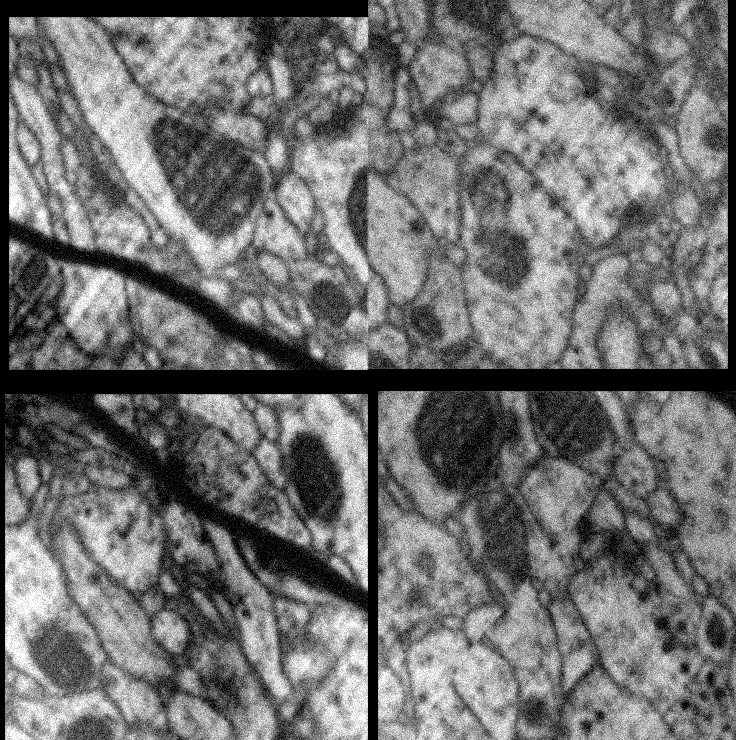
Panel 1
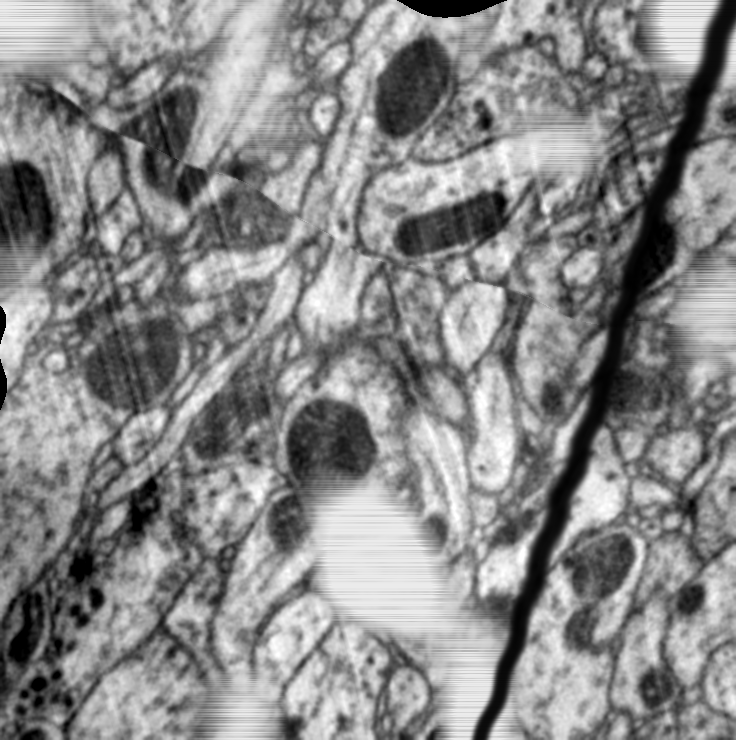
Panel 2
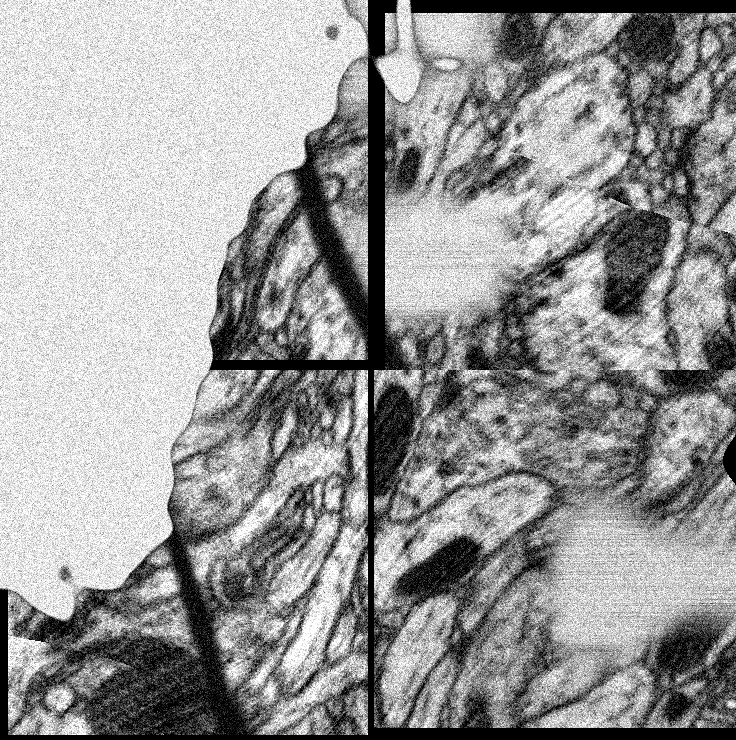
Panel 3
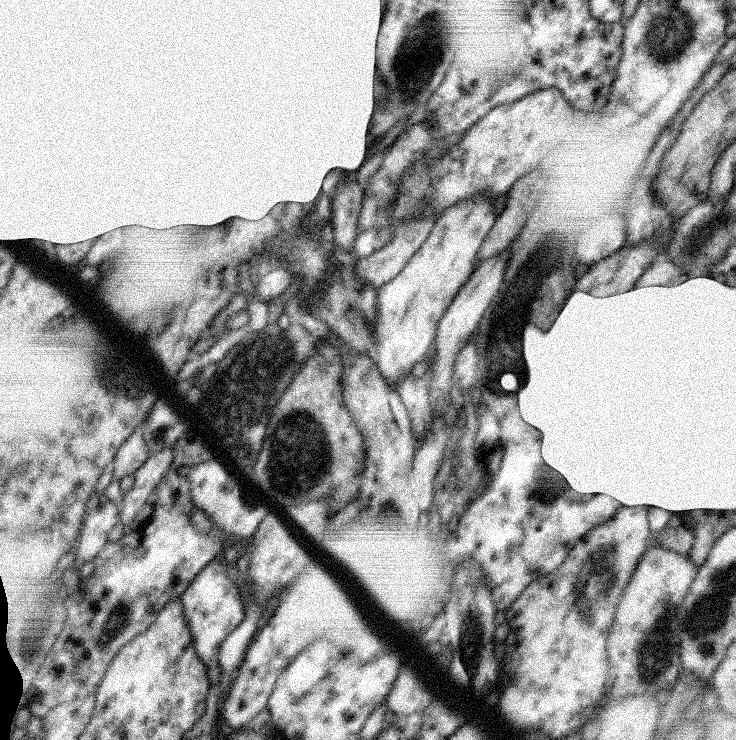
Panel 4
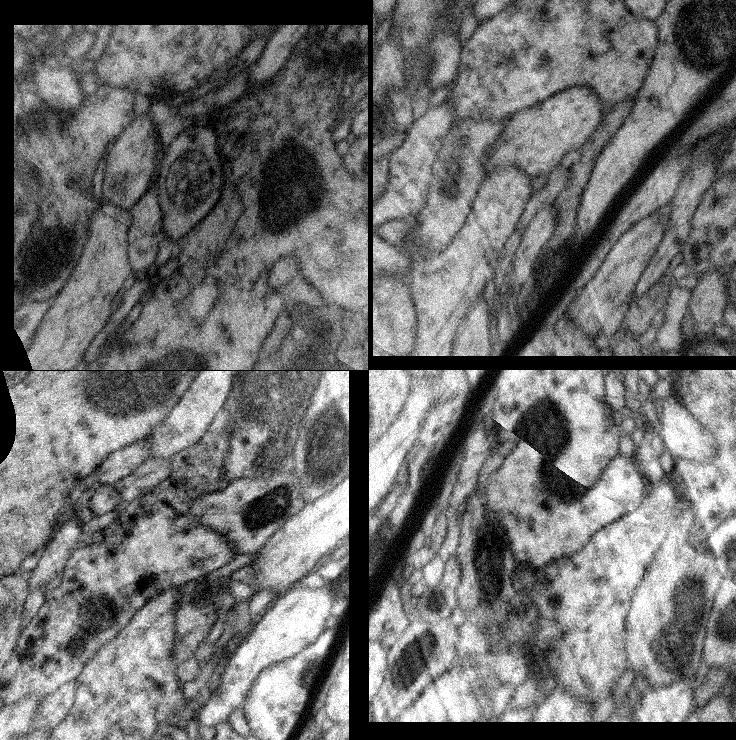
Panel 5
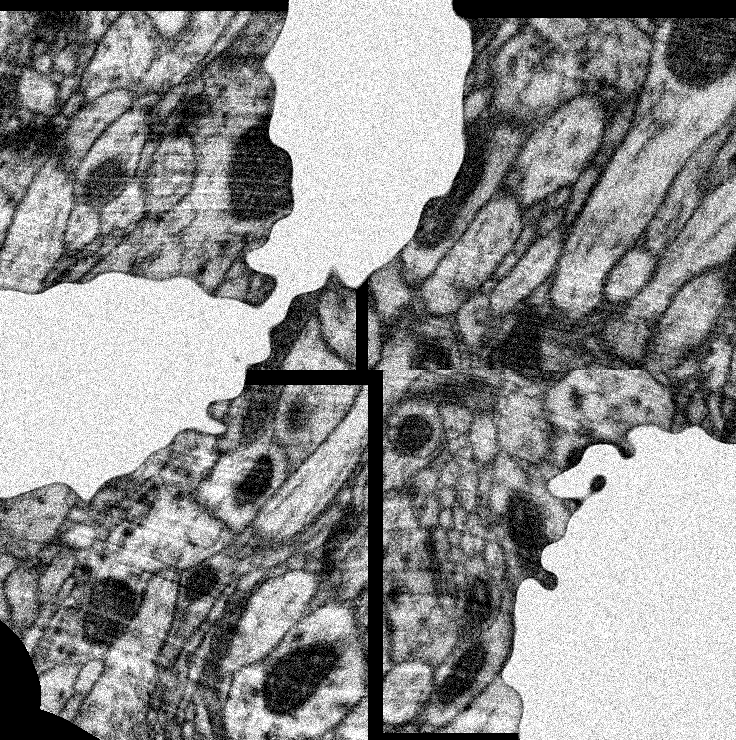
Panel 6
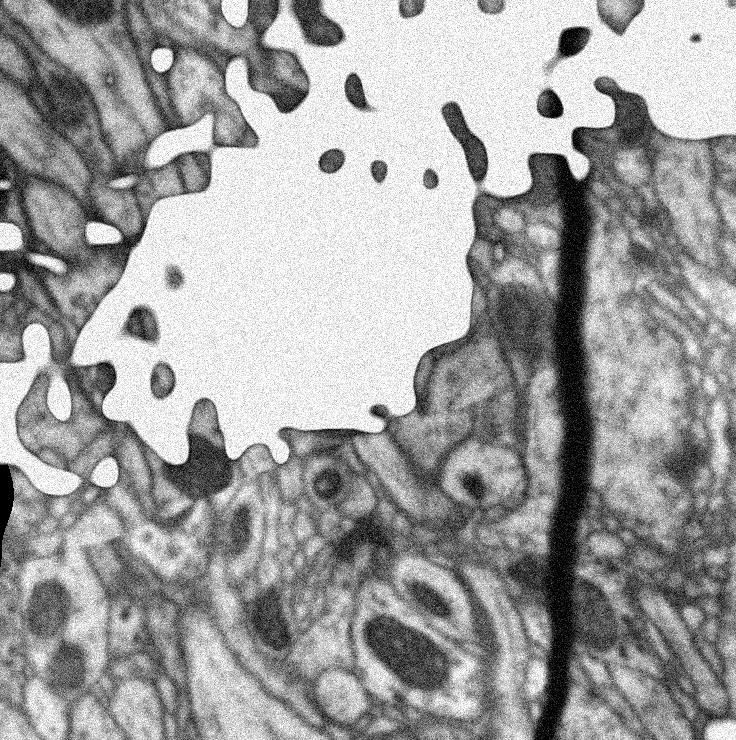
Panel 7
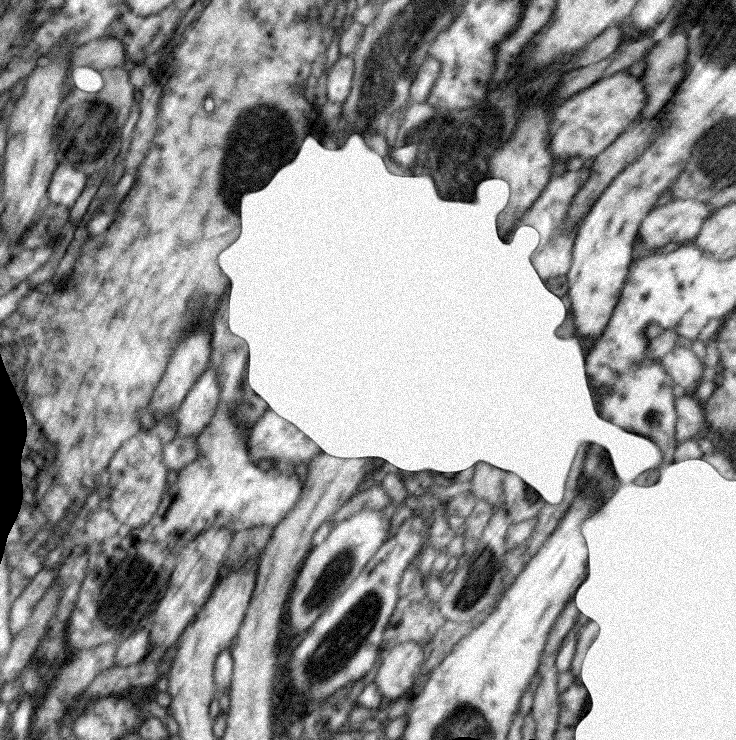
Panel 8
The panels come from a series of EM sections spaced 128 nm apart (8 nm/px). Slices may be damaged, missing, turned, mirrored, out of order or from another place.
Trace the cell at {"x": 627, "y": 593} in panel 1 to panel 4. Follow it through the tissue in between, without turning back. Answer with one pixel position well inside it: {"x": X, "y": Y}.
{"x": 131, "y": 583}

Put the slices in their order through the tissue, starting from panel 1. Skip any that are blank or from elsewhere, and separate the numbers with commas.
1, 2, 3, 4, 5, 6, 7, 8

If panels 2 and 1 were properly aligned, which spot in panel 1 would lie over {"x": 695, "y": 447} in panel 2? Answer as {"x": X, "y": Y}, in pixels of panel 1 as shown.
{"x": 409, "y": 59}

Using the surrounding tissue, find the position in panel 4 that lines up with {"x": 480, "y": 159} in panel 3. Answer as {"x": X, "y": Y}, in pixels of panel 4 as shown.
{"x": 444, "y": 486}

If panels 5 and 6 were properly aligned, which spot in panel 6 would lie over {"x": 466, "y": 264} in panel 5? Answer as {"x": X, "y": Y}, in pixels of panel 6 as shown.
{"x": 430, "y": 311}

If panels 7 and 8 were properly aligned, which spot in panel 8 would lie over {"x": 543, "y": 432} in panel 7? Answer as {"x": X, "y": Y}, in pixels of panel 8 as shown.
{"x": 239, "y": 397}

